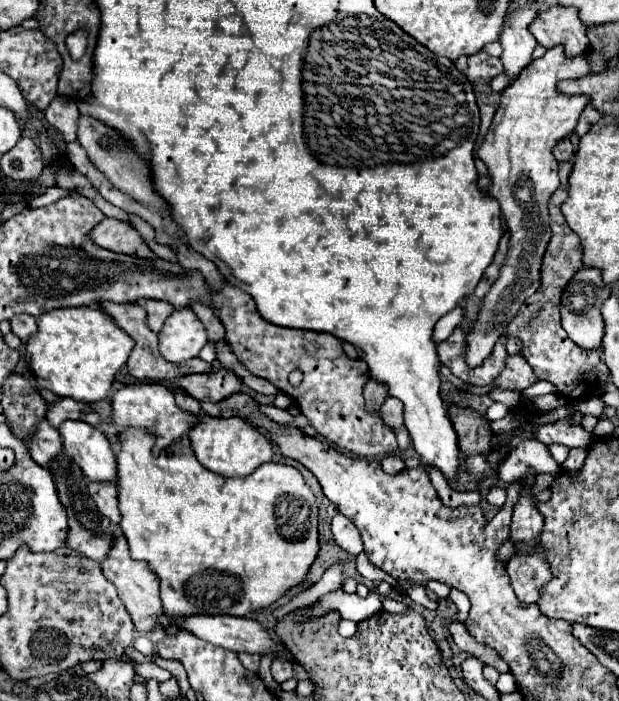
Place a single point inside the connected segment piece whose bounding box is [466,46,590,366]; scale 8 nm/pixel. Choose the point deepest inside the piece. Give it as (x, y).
(533, 116)

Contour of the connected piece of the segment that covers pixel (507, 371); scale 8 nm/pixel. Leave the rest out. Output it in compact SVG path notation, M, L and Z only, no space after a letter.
M516 354L516 356L506 358L506 368L496 378L494 384L502 386L502 388L508 388L508 390L524 390L524 388L532 386L536 380L538 378L532 372L532 368L526 362L526 358L522 354Z

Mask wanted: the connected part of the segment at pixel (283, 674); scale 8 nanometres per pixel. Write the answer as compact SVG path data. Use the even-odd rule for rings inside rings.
M274 660L272 662L272 676L274 676L274 680L278 682L278 684L282 684L284 680L290 680L292 676L294 676L294 672L292 672L292 664L290 662L284 662L284 660Z

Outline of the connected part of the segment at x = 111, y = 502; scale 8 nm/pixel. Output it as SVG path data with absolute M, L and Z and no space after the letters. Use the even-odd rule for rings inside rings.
M88 482L88 494L104 516L108 516L114 524L120 522L120 512L116 502L118 490L114 482Z

